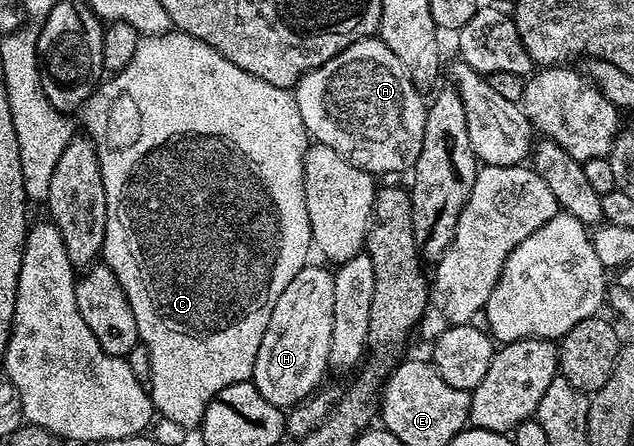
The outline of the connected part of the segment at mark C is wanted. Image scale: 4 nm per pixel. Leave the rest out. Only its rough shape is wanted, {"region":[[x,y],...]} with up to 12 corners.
{"region":[[171,29],[90,94],[101,258],[197,428],[307,266],[293,90]]}

